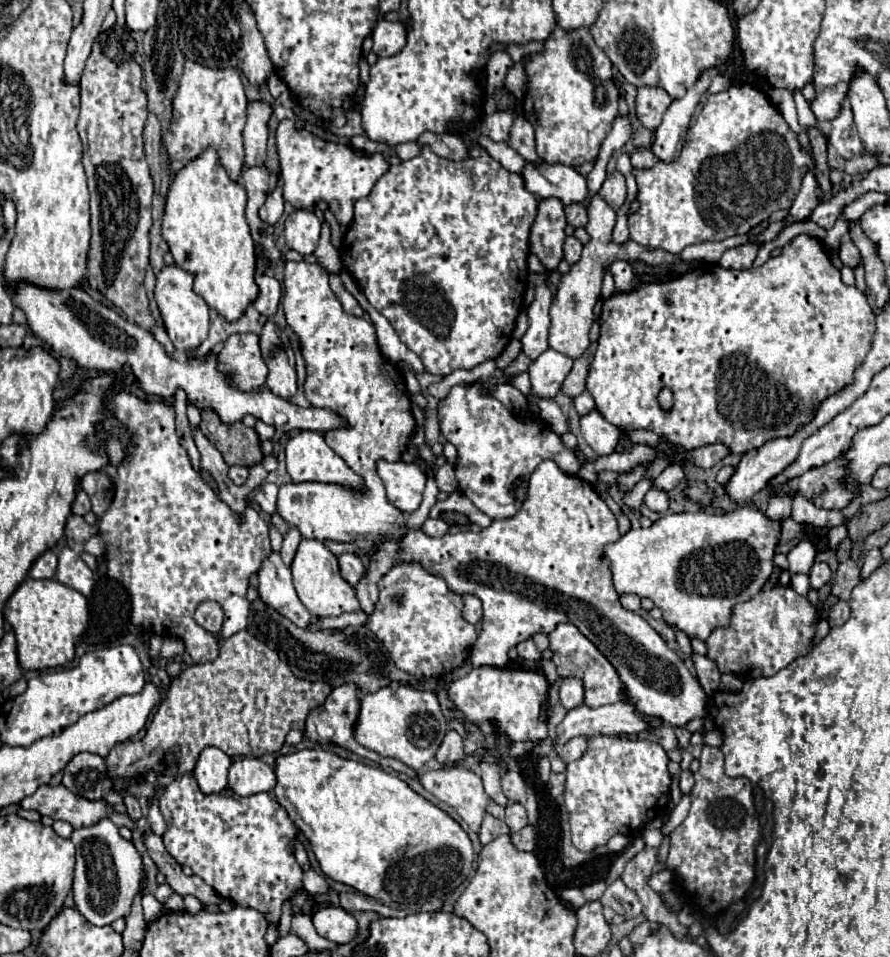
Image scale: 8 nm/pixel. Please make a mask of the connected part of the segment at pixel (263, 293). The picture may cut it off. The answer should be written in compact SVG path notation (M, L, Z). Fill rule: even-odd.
M260 275L260 277L256 277L256 285L258 285L260 293L254 299L252 307L264 317L272 317L278 309L278 301L280 301L280 283L272 275Z

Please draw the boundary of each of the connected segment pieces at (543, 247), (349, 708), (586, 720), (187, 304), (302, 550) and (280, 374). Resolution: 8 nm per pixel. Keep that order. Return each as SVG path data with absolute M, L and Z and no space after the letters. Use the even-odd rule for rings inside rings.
M554 197L542 199L538 205L538 217L530 229L530 251L548 271L556 271L564 259L564 229L564 205Z
M344 683L344 685L336 687L336 689L332 689L332 693L330 693L328 699L326 699L326 705L310 711L310 717L306 719L306 737L318 741L318 723L326 723L326 725L332 727L332 731L334 731L332 737L330 737L332 743L336 743L336 745L340 745L340 747L344 747L344 749L348 749L348 751L352 751L352 753L356 753L356 755L360 755L360 757L364 757L364 759L374 761L374 763L382 765L384 769L402 771L402 773L408 773L410 777L414 777L416 771L412 771L412 769L406 767L404 763L394 761L394 759L388 759L388 757L382 757L382 755L378 755L378 753L362 747L360 743L356 743L356 739L354 739L354 729L356 729L356 723L358 723L358 715L360 715L360 689L358 689L358 685L354 685L354 683Z
M618 701L612 705L604 705L604 707L574 707L572 711L568 711L568 715L564 717L564 721L556 727L556 735L560 743L566 743L568 739L576 737L576 735L584 735L584 737L596 737L596 735L632 735L632 733L642 733L642 731L650 731L650 729L660 729L664 725L664 721L660 717L650 717L650 715L642 715L638 713L638 709L630 703Z
M164 265L156 277L154 301L160 309L166 333L172 339L178 353L190 353L206 339L208 325L210 325L210 321L208 321L210 309L208 309L206 301L192 291L192 275L188 271L184 271L178 265Z
M314 539L300 541L296 557L292 561L292 581L304 607L318 617L338 617L342 613L352 613L360 609L354 587L348 585L340 575L338 557L320 541Z
M266 323L260 335L260 349L268 365L268 389L278 397L290 399L296 391L296 367L286 333L274 323Z

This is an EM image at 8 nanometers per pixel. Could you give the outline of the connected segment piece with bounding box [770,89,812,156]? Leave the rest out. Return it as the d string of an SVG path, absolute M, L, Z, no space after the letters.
M772 89L770 99L772 99L772 103L776 105L776 109L782 113L782 117L786 119L786 123L790 125L790 129L798 135L798 141L800 141L802 151L806 151L812 156L812 149L808 149L808 147L810 147L808 135L806 135L804 127L798 123L798 117L796 117L796 105L794 105L794 97L790 95L790 91L786 91L786 89Z

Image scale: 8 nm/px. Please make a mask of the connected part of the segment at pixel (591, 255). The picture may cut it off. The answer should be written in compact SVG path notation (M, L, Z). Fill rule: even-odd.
M596 193L592 199L590 199L590 205L588 205L588 225L586 225L586 231L590 235L590 241L584 245L584 251L582 251L582 257L578 261L578 265L572 265L572 271L568 275L564 275L560 279L560 285L558 285L558 291L556 291L556 299L552 303L552 309L550 309L550 317L552 317L552 325L550 325L550 337L548 337L548 343L552 349L572 357L572 359L578 359L586 353L586 349L590 347L590 327L592 323L596 321L596 315L594 315L594 305L596 301L600 299L600 293L602 293L602 279L604 279L604 273L610 269L610 265L618 259L624 259L624 261L644 261L648 265L670 265L674 261L678 261L678 255L672 255L672 253L666 253L662 249L652 249L652 247L642 247L638 243L626 243L626 245L614 245L612 243L612 229L614 229L616 222L616 213L608 207L608 203L600 197L600 193Z

